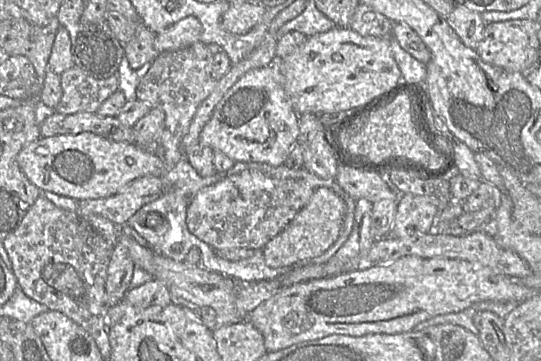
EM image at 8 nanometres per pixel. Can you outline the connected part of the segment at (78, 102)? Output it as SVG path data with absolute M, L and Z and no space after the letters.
M77 67L60 75L63 91L54 109L59 114L96 113L99 107L119 90L118 71L107 79L95 79Z

